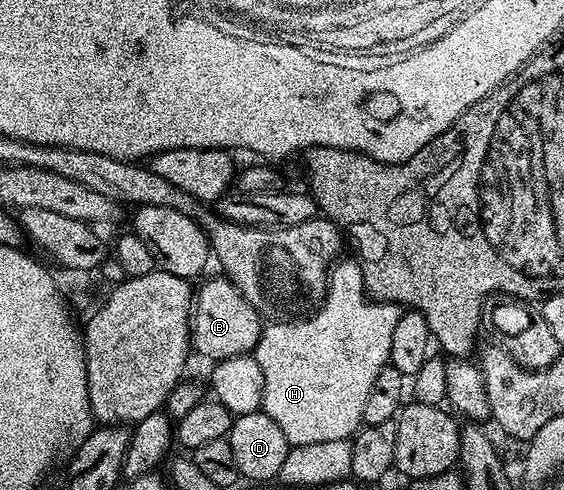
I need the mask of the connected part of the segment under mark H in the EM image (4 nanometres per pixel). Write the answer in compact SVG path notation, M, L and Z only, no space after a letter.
M341 259L335 263L329 271L328 288L324 295L324 300L320 307L308 317L299 320L276 320L267 323L260 333L259 342L254 351L254 357L258 360L259 367L262 368L263 374L263 402L262 410L276 422L280 427L284 436L286 436L291 447L305 446L306 444L326 443L329 440L351 439L358 429L361 427L364 418L367 393L370 392L371 385L374 384L375 377L384 366L389 365L391 358L390 346L393 344L394 329L398 326L398 320L401 319L403 309L390 302L377 302L368 298L367 290L364 286L365 273L362 272L363 267L357 261Z

